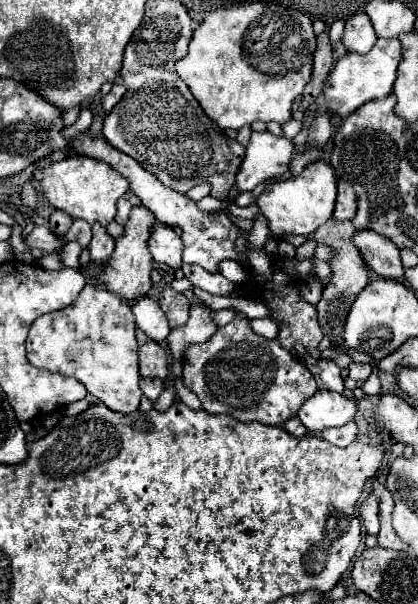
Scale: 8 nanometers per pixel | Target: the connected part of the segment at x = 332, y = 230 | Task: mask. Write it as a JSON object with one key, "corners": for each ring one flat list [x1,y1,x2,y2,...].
{"corners":[[329,219,323,227,319,227,315,231,315,241,323,243,327,247,333,249,335,257,329,259,329,267,331,267,331,277,323,289,323,297,317,305,317,313,319,313,319,325,323,327,325,335,341,335,343,333,343,325,345,325,345,317,349,313,351,303,355,301,355,297,367,287,369,283,369,267,365,263,365,259,361,257,359,249,353,245,353,235,355,235,355,227,351,221,335,221]]}

